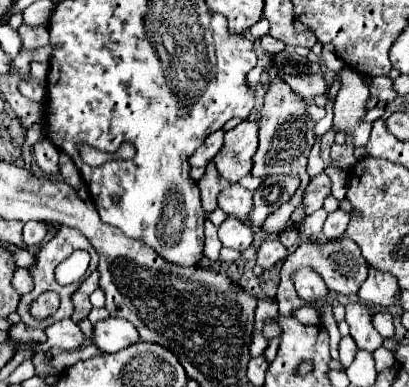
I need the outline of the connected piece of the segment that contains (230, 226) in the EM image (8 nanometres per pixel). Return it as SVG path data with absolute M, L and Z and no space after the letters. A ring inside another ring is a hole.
M228 217L218 227L218 237L224 247L232 247L236 251L244 251L252 243L252 229L248 223L240 221L238 217Z

